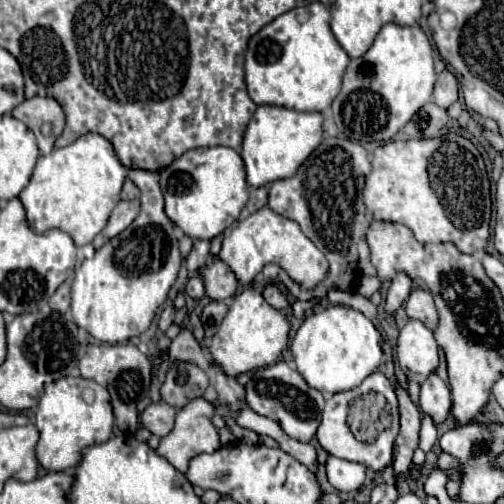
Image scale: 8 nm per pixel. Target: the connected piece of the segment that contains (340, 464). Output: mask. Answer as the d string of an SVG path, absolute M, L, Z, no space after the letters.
M338 457L328 459L326 473L328 473L328 481L332 483L332 487L344 493L358 491L366 479L366 467L362 467L362 463L344 461Z

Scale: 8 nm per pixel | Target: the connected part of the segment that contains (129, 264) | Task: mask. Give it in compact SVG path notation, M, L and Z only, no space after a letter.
M130 169L128 177L140 189L142 211L134 223L96 251L92 259L76 267L72 281L74 323L104 343L126 343L144 333L158 307L166 301L170 287L178 277L182 263L174 223L164 213L164 197L158 185L158 173Z

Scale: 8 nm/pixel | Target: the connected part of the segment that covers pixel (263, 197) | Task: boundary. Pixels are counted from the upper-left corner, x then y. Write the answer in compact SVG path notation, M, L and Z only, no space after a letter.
M258 187L258 189L250 189L250 201L248 201L248 211L254 213L260 207L264 207L268 203L268 189L266 187Z

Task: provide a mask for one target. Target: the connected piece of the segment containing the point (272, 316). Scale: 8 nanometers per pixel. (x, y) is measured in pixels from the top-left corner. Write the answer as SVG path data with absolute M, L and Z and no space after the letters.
M246 289L232 301L234 303L230 305L228 315L224 317L220 331L210 339L210 355L224 369L226 375L236 377L240 373L258 367L268 367L278 361L280 353L288 345L290 321L282 311L270 307L258 291Z

